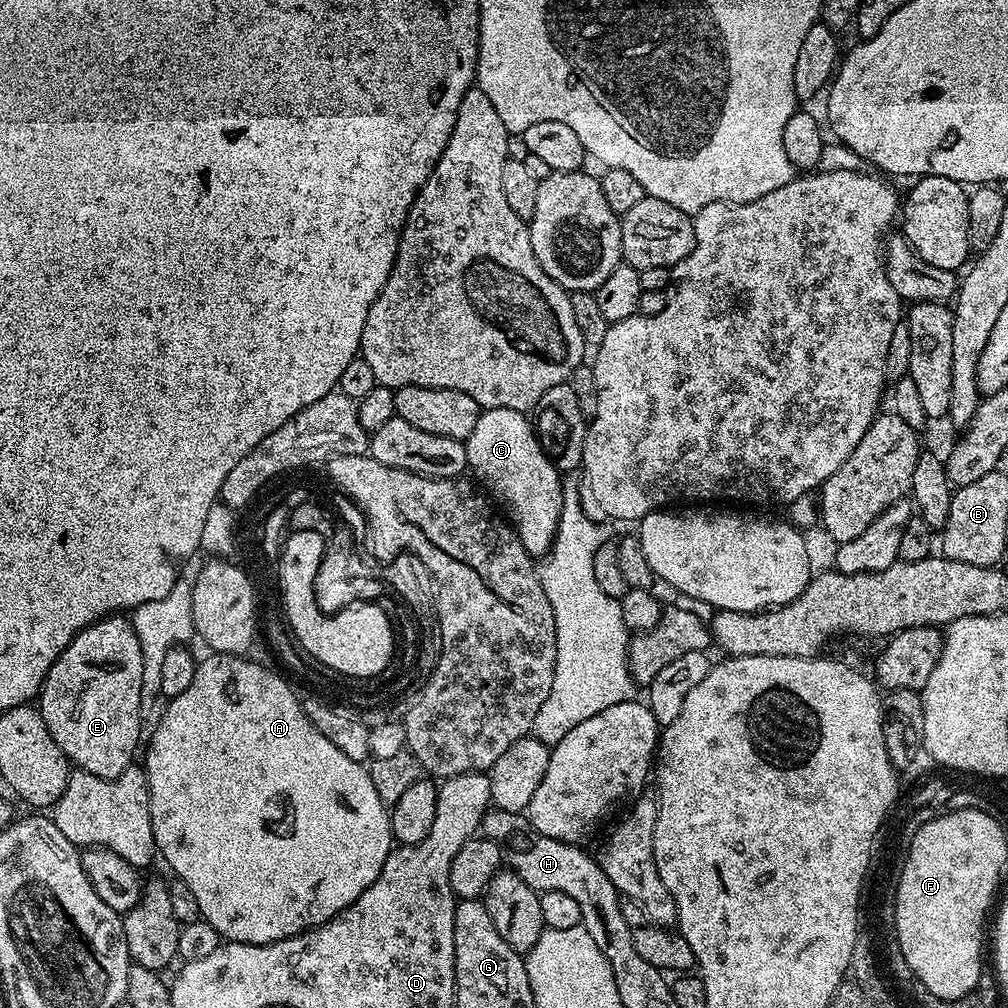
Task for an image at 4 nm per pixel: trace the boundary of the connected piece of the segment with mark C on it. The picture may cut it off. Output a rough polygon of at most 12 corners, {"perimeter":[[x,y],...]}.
{"perimeter":[[485,408],[469,469],[529,556],[551,549],[564,485],[518,410]]}

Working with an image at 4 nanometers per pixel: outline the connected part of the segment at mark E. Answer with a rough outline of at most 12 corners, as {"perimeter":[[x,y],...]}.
{"perimeter":[[131,619],[82,629],[38,707],[79,771],[107,780],[140,744]]}

